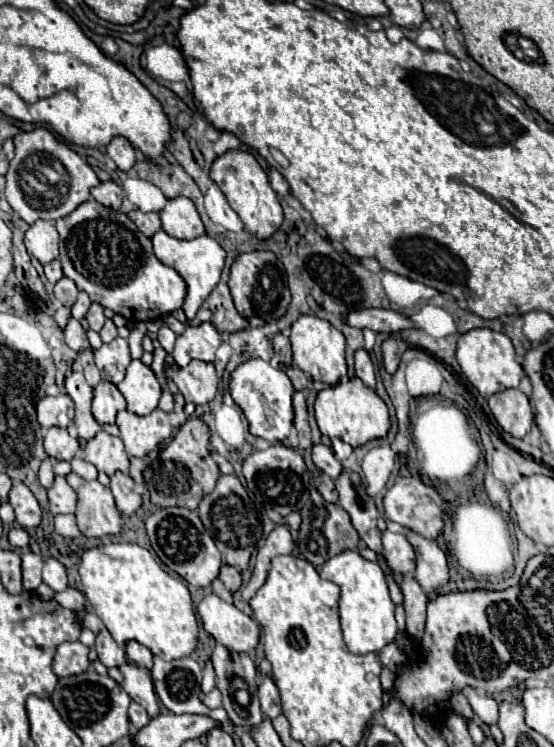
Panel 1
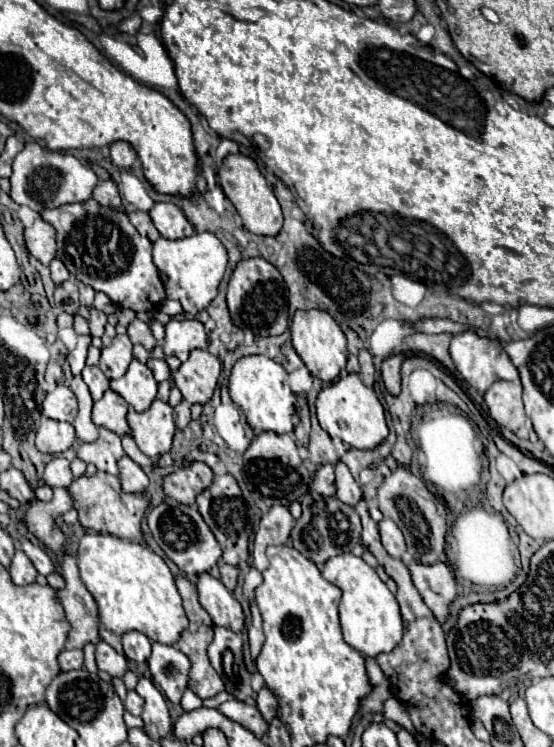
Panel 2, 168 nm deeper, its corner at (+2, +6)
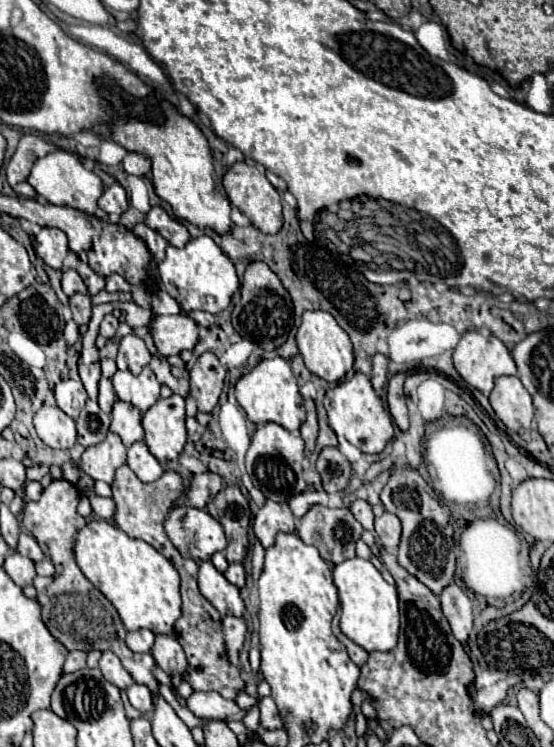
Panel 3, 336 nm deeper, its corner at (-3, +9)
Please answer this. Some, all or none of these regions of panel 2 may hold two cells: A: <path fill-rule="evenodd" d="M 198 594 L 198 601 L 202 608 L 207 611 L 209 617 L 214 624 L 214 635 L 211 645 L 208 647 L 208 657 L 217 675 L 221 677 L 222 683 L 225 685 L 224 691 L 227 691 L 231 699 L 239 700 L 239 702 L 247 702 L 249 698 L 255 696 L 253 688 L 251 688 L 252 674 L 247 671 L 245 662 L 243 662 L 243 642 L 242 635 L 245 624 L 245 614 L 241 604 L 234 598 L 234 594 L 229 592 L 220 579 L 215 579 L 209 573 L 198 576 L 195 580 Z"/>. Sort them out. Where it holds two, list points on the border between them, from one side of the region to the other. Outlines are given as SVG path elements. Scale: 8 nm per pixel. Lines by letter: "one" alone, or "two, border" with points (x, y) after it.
A: two, border (215, 626), (226, 627), (241, 634)

